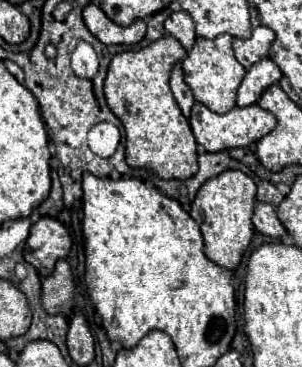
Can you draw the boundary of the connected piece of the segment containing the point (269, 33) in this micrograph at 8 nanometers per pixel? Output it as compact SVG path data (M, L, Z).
M259 26L253 30L253 36L247 40L235 38L233 40L233 50L235 50L235 58L245 66L251 68L257 60L265 58L269 52L271 42L275 40L275 32L267 26Z

